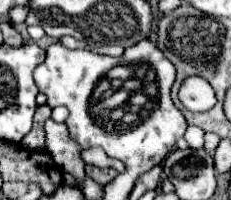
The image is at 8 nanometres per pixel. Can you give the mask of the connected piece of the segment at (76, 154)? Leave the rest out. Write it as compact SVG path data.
M46 121L46 149L50 151L56 165L72 173L78 181L84 179L84 161L80 157L82 147L70 137L70 131L64 123Z

